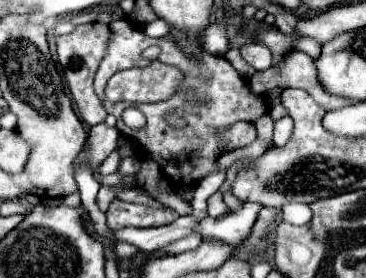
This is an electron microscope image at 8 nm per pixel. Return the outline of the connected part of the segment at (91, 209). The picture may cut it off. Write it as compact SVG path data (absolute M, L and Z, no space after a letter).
M84 165L82 171L76 175L76 183L78 183L78 189L80 189L80 199L82 199L82 205L86 207L90 219L94 219L98 231L104 229L106 225L106 217L102 211L98 211L98 205L96 205L96 193L100 189L100 183L92 177L92 171Z

